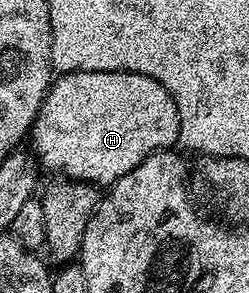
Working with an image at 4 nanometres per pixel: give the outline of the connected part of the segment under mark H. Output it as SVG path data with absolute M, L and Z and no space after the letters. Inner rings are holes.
M74 70L59 74L47 87L39 111L29 131L30 149L38 165L52 170L52 175L70 178L72 182L89 182L96 188L110 187L125 172L133 172L141 160L159 150L170 150L179 141L181 120L173 96L149 76L125 72L97 72Z

